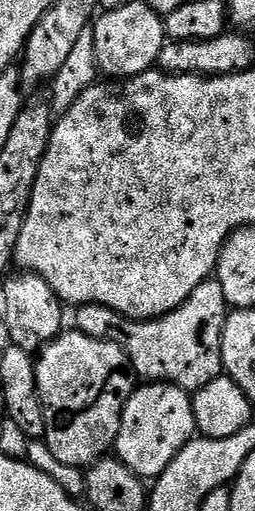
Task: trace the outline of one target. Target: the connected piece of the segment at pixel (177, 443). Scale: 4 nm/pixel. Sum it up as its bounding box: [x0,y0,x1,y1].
[116,383,196,479]

